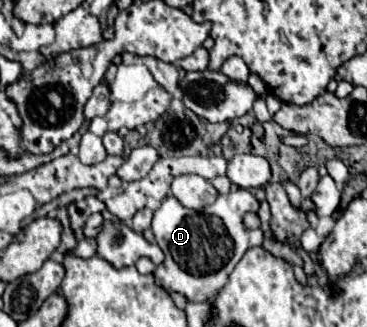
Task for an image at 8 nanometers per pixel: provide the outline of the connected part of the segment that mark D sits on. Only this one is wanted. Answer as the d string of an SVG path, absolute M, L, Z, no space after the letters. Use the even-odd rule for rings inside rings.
M233 189L227 195L219 195L217 201L203 211L187 209L173 195L169 195L153 215L155 241L165 253L163 273L153 273L155 281L165 289L185 295L187 301L215 301L219 289L227 285L227 277L233 273L243 253L263 245L263 231L247 229L243 225L245 213L257 211L259 203L247 189Z

